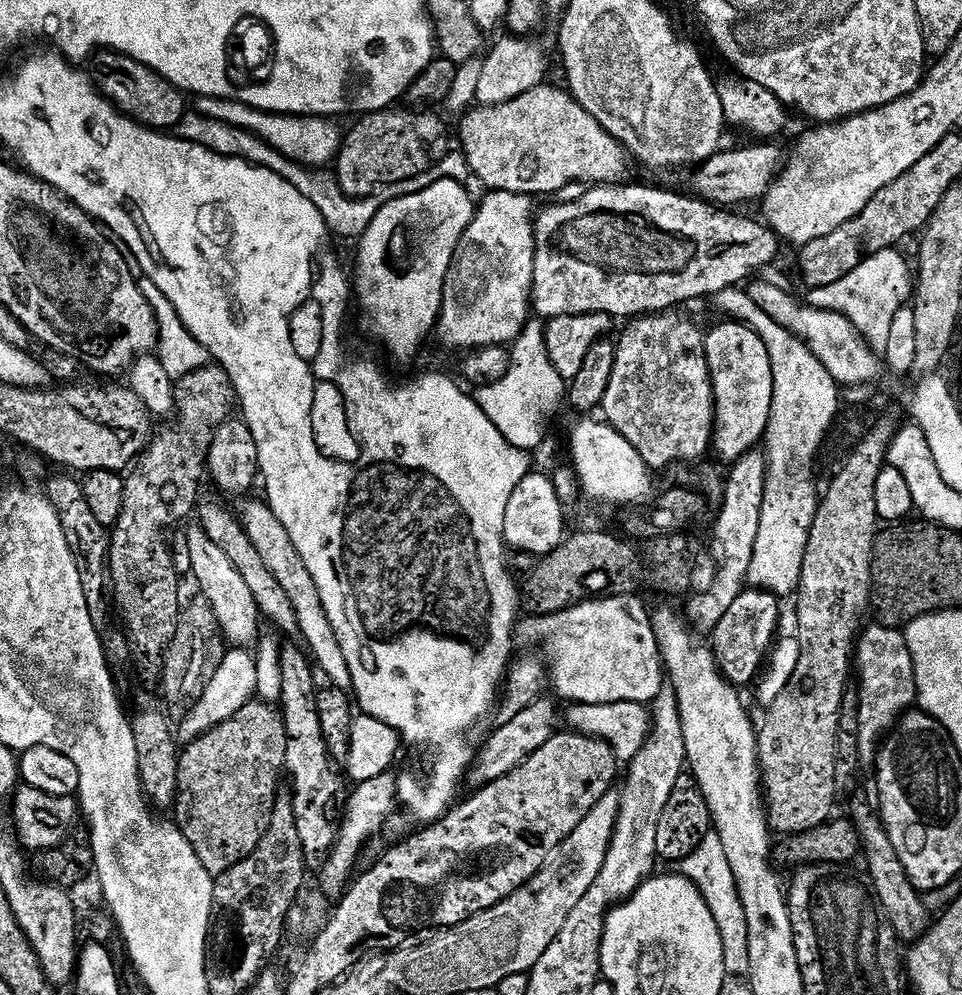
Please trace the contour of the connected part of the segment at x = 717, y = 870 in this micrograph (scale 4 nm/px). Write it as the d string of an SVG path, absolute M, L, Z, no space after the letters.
M709 830L682 867L684 867L682 869L683 875L691 880L702 894L702 898L718 926L718 934L722 938L725 973L732 978L747 977L752 971L750 930L748 929L744 903L740 897L740 886L736 882L736 875L720 841L720 835L715 830Z

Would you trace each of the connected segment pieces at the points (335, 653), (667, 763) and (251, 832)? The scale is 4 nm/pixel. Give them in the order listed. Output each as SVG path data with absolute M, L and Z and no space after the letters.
M248 498L243 501L244 509L238 512L240 523L243 524L250 542L254 542L254 550L262 554L262 562L266 562L270 574L274 574L274 578L280 583L282 590L292 603L299 635L301 637L304 635L303 643L315 667L319 671L320 668L324 671L325 678L329 680L327 683L331 687L340 688L347 694L351 693L352 679L350 678L350 666L346 662L346 654L342 654L342 646L338 642L336 631L332 629L332 623L328 621L328 615L322 606L322 598L318 594L318 586L310 570L306 568L306 562L302 562L294 542L290 540L282 522L278 522L278 518L272 513L267 503L263 499L252 499Z
M661 687L650 708L652 737L627 765L628 785L622 788L620 798L618 832L619 835L624 835L624 840L628 844L644 844L647 840L649 843L658 826L662 810L666 810L666 802L670 802L670 794L678 778L686 772L684 723L680 717L680 698L677 689Z
M253 699L238 714L216 725L211 732L195 737L188 749L179 757L180 769L176 775L176 803L174 823L198 854L202 864L211 874L236 868L257 851L257 845L271 818L280 784L280 770L285 769L286 726L279 707Z

